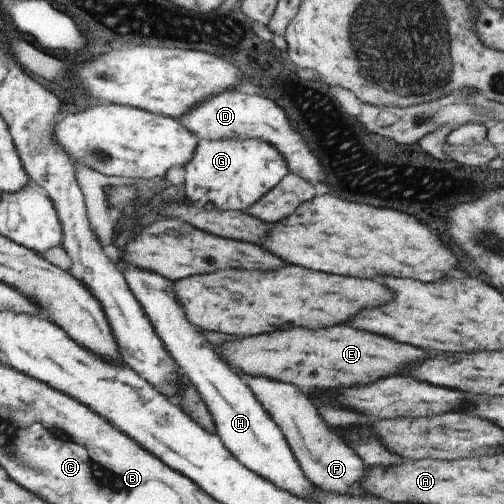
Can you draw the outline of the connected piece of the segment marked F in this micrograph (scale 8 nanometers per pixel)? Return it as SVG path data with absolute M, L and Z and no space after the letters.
M236 370L236 372L239 373L239 376L245 376L249 380L248 385L253 390L255 398L265 406L265 410L271 414L275 424L281 426L281 430L285 432L287 440L293 446L295 456L299 458L299 462L305 470L305 478L311 484L315 484L323 490L337 493L339 496L345 496L345 494L359 494L361 496L363 494L359 490L359 482L363 476L363 462L347 444L343 444L323 424L321 416L305 400L305 394L299 390L299 386L265 376L251 376L251 374L245 374L241 370Z

